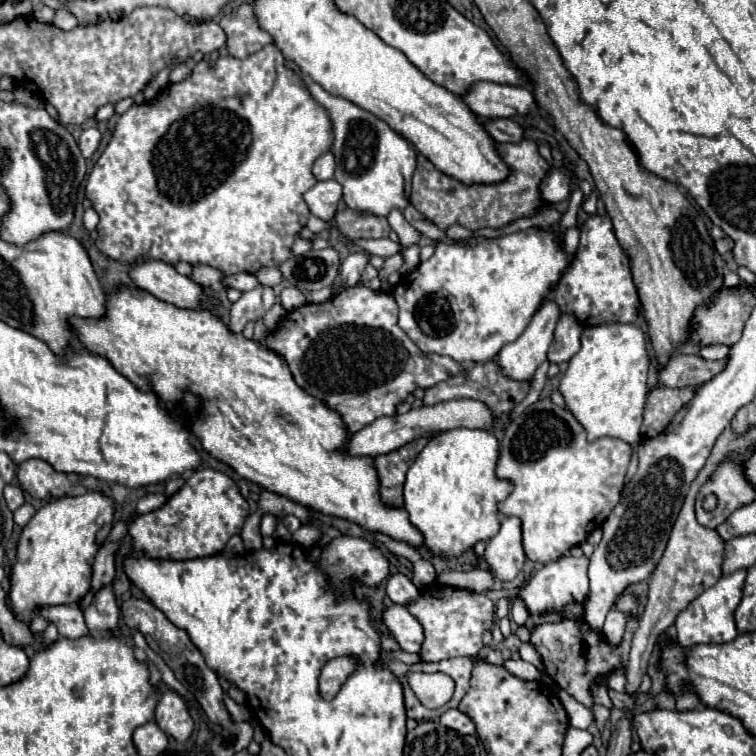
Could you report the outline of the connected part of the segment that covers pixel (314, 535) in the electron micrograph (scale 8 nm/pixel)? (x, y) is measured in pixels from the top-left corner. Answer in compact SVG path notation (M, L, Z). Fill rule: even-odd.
M302 525L292 534L293 542L305 548L315 546L320 537L321 532L317 528L308 525Z

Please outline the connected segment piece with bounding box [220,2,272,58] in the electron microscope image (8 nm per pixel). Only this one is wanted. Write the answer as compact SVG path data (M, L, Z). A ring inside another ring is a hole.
M248 2L234 10L232 14L224 16L220 20L220 28L228 36L228 52L238 58L246 58L252 52L260 50L264 44L272 44L272 36L256 26L252 4Z

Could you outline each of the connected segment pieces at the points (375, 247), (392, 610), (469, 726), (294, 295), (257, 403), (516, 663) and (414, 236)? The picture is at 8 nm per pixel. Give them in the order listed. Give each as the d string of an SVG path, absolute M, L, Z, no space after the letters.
M378 238L378 240L358 240L356 244L358 248L370 252L370 254L376 254L376 256L382 256L382 258L390 258L394 256L400 246L396 242L392 242L390 238Z
M396 604L384 610L384 624L390 628L392 636L400 644L404 652L420 652L424 642L424 630L422 624L406 612L404 606Z
M454 708L454 710L446 710L446 712L440 716L440 724L446 726L446 728L456 730L456 732L460 732L460 734L476 734L474 722L472 722L466 714L458 712L456 708Z
M290 286L290 288L284 288L284 290L282 290L280 302L282 302L282 306L284 306L288 312L292 312L294 308L300 308L302 304L306 304L306 298L304 298L304 294L302 294L298 288Z
M118 286L112 294L106 294L104 316L72 316L68 324L88 352L106 356L114 368L118 368L124 376L130 376L134 384L154 380L158 396L166 396L166 400L174 400L174 396L182 396L182 392L202 396L202 416L194 420L194 436L202 442L206 452L232 466L242 478L310 510L350 520L368 532L386 534L392 540L406 542L414 548L424 544L420 530L410 524L406 510L390 508L382 502L374 458L348 454L348 440L352 438L352 432L346 428L340 414L328 408L322 400L304 392L294 382L288 364L276 352L266 348L266 344L234 334L216 314L202 306L178 308L132 286Z
M510 658L510 660L506 660L504 668L510 674L514 674L514 676L518 676L522 680L540 680L540 672L532 664L524 662L522 658Z
M392 210L392 212L388 214L388 222L390 222L392 230L398 234L402 246L408 248L408 246L412 246L412 244L418 244L418 240L420 240L420 232L418 232L416 228L412 228L412 226L404 220L402 210Z

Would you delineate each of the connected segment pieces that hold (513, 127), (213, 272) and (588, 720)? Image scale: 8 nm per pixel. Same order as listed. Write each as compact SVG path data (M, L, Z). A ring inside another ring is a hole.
M498 118L498 120L492 120L486 124L486 132L498 142L498 144L504 144L504 142L522 142L524 140L524 128L520 124L516 124L512 118Z
M194 266L194 272L192 272L190 278L196 284L200 284L200 286L210 286L212 290L224 290L224 286L220 282L224 278L224 274L220 270L216 270L216 268L210 268L210 266Z
M562 692L562 704L568 712L568 720L570 726L574 728L588 728L594 722L594 714L588 706L580 704L576 698L572 698L568 692Z

